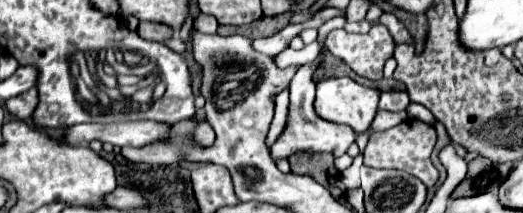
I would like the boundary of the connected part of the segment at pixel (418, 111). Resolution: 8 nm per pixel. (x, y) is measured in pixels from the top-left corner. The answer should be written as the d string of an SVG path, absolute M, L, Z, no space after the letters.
M410 102L406 111L407 111L408 117L410 119L418 119L418 120L424 121L425 123L428 123L429 125L432 125L432 126L434 126L436 123L435 117L423 105L420 105L418 103L414 103L414 102Z

